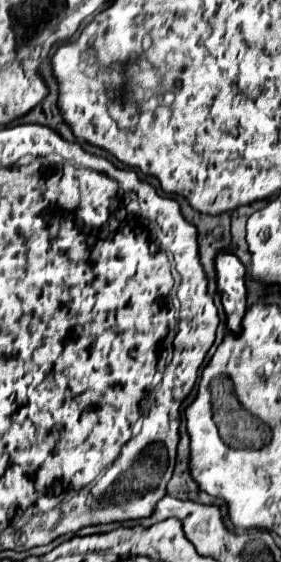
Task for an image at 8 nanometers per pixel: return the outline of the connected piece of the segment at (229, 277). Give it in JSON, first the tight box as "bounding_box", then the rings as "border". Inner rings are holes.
{"bounding_box":[214,249,246,333],"border":[[[226,249],[218,251],[214,259],[214,267],[218,279],[218,293],[222,297],[222,305],[228,317],[228,329],[236,333],[242,315],[246,311],[246,285],[244,285],[246,269],[238,261],[238,257],[234,257]]]}

